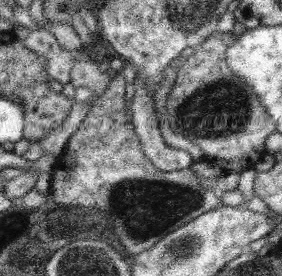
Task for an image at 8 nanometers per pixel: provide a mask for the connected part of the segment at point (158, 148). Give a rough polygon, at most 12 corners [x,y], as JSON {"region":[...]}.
{"region":[[139,80],[128,102],[132,131],[159,171],[189,168],[189,154],[163,142],[150,90]]}

